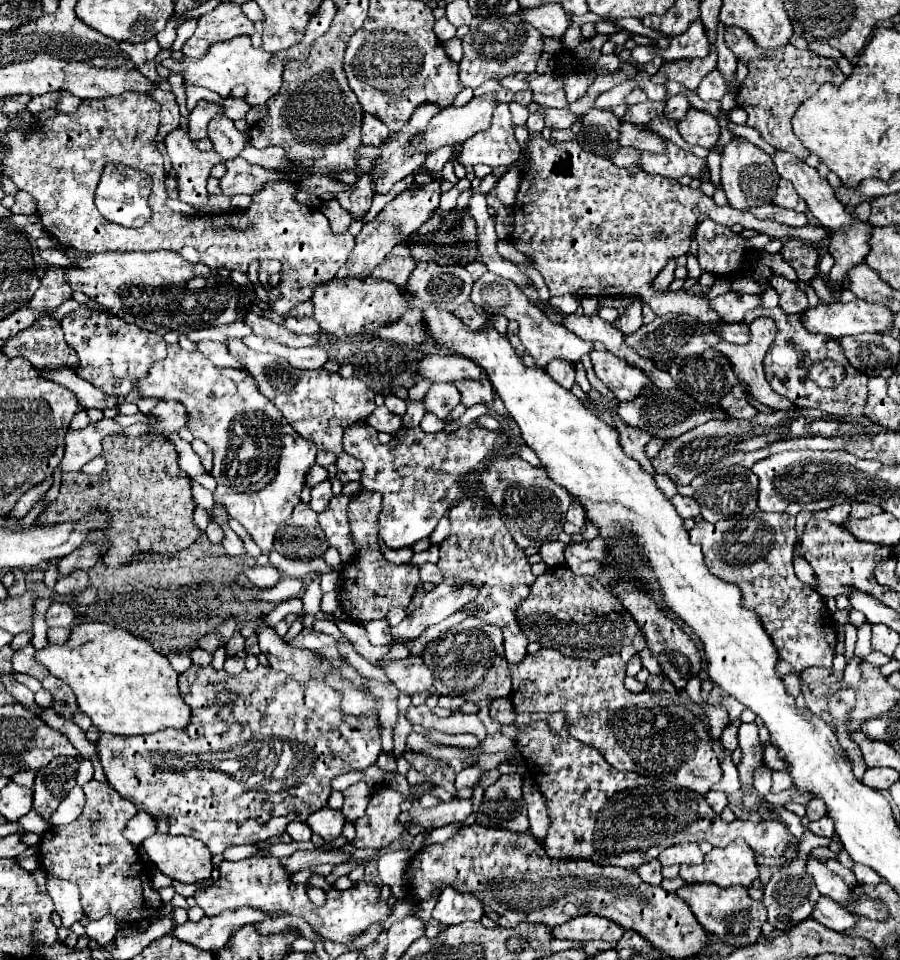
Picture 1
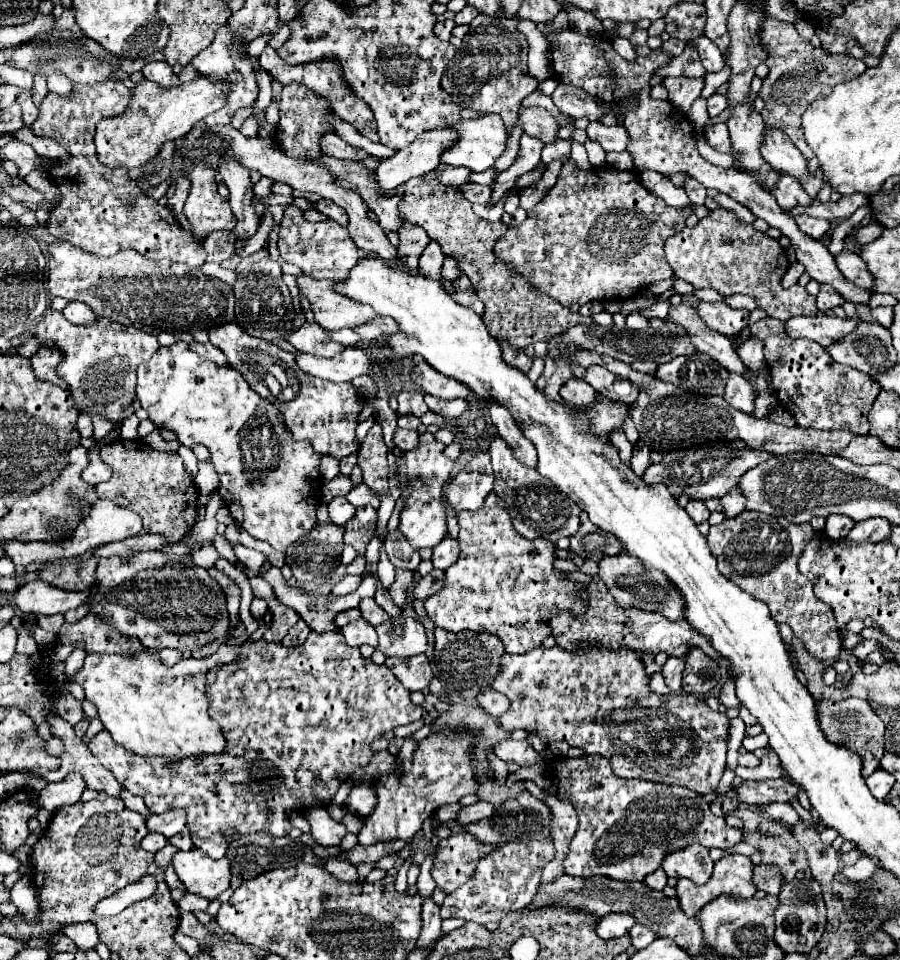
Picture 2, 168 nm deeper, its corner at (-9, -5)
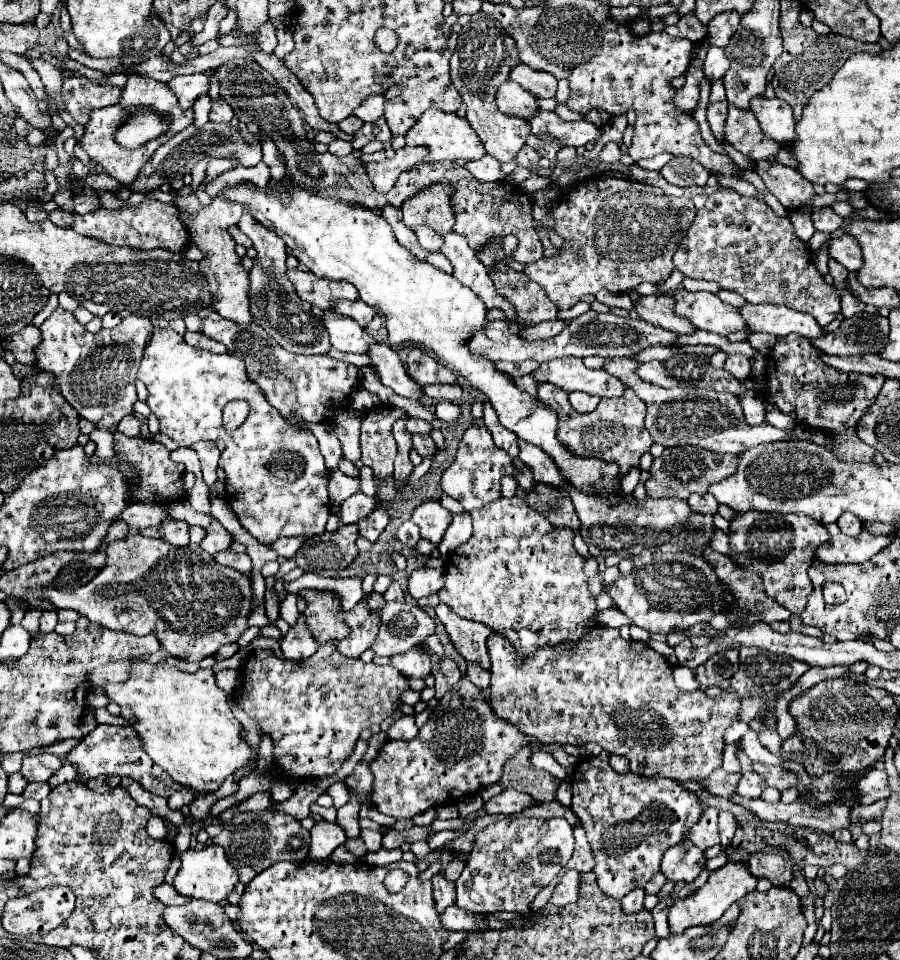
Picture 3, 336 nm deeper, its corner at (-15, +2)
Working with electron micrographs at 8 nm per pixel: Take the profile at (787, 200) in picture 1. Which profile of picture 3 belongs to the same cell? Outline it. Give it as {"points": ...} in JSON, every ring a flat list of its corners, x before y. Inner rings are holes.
{"points":[[761,160,755,166,755,172,787,210,797,210,815,194,811,182,805,180,795,168]]}

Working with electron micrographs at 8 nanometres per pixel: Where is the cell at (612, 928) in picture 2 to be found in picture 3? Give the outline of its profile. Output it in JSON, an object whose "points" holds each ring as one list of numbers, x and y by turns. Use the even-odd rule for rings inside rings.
{"points":[[643,888,635,890,635,892,629,892,627,896,621,898,621,908,625,914,637,914,643,910,643,898,645,898,645,892]]}

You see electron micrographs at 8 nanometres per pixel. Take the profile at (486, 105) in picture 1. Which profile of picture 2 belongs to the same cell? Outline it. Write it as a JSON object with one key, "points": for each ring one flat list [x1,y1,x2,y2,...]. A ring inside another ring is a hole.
{"points":[[435,129,419,135,409,147,397,151,393,157,383,159,375,171,375,179,381,189,391,191,395,185,403,185,411,177,425,175,439,165,439,157,453,145,457,133,451,129]]}

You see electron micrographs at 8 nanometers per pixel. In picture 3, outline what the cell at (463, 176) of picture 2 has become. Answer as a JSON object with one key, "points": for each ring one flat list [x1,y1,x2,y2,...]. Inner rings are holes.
{"points":[[485,154,479,160,467,162,465,168,473,174,475,180,481,180,481,182,501,182,505,178,505,174,501,172,501,164,489,154]]}

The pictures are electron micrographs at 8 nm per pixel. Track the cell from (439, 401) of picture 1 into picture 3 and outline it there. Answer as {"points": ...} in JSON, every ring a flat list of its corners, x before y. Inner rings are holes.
{"points":[[431,384,425,386,423,392,433,398,433,400,449,400,449,402,457,402,461,400,461,386,451,386,451,384]]}

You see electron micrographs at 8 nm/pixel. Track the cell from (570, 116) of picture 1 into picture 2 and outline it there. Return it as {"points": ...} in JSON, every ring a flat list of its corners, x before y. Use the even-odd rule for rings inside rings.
{"points":[[523,107,519,113,521,127,527,135,541,139,543,143,553,143,559,129,557,121,541,107]]}

